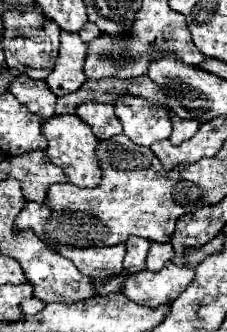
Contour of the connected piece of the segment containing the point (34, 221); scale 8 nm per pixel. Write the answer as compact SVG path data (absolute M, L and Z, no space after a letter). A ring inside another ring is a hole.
M26 201L24 209L20 211L18 219L16 219L16 227L18 229L34 229L34 233L44 239L44 221L48 219L50 209L46 203L34 203L34 201Z

